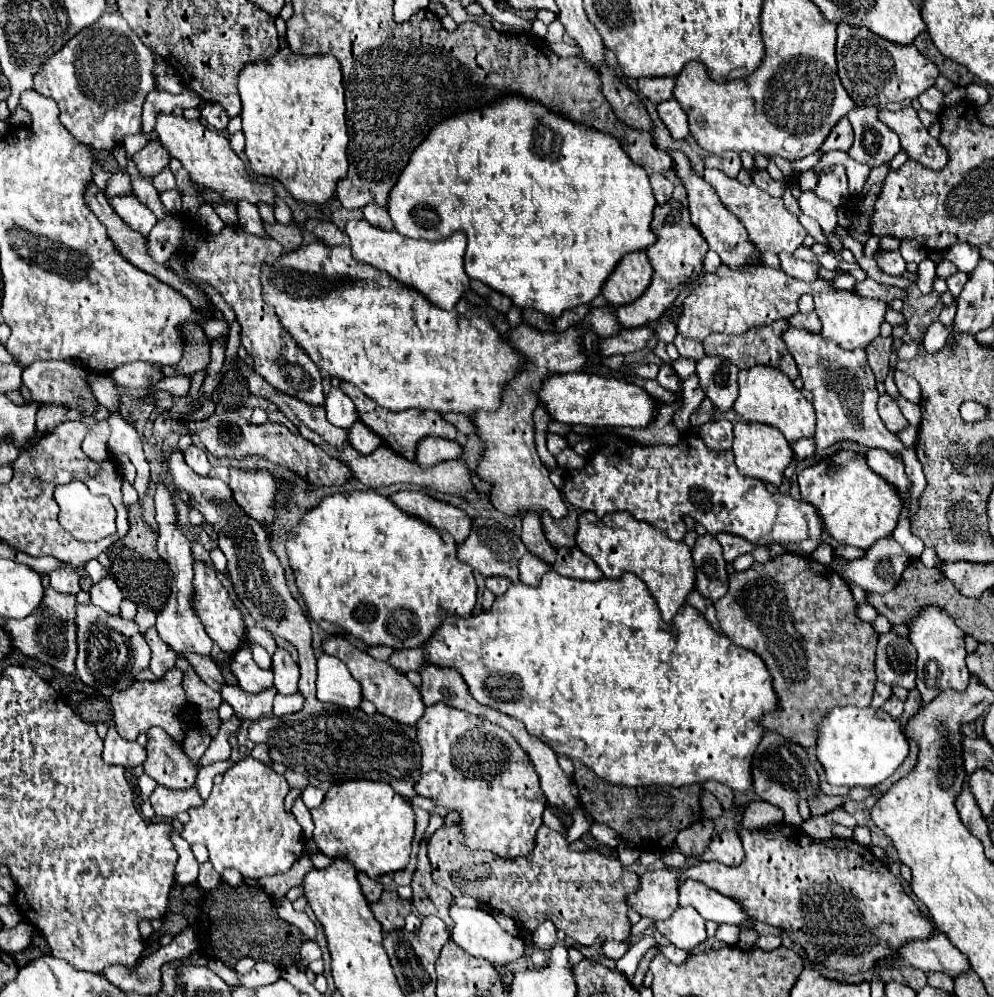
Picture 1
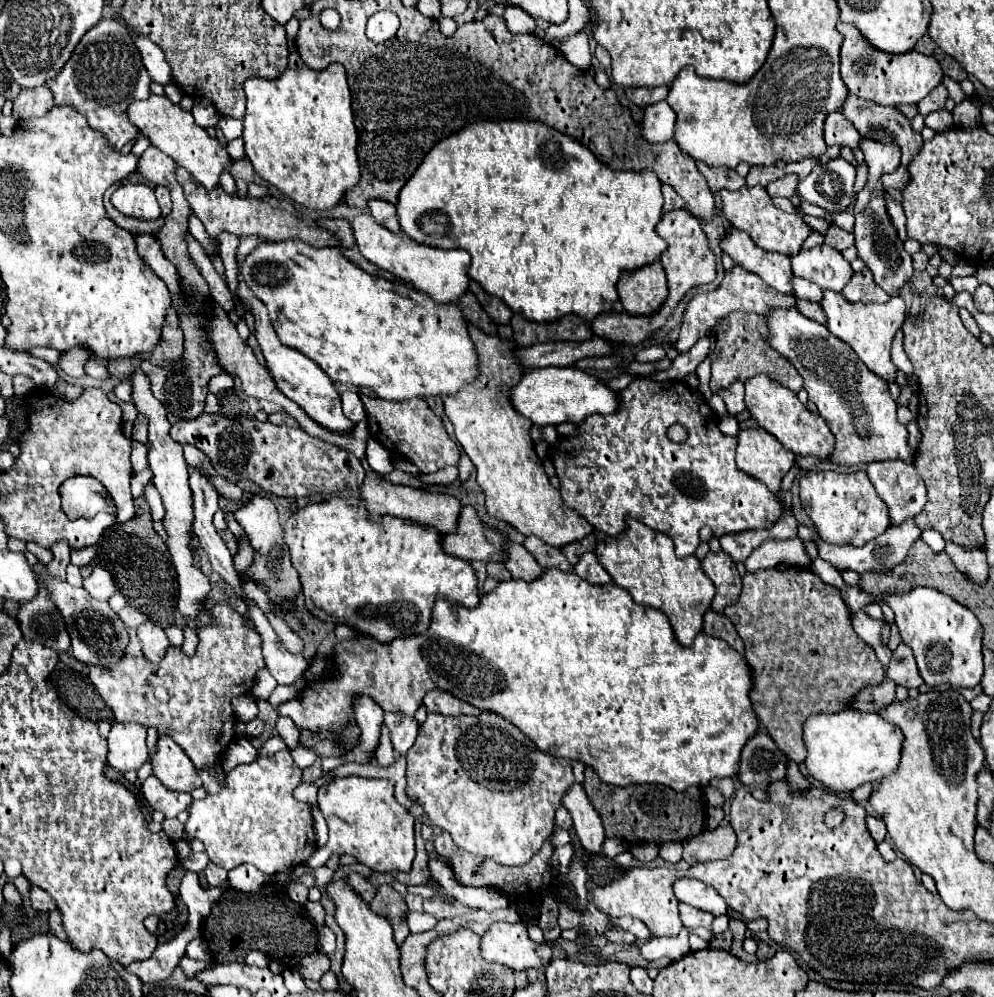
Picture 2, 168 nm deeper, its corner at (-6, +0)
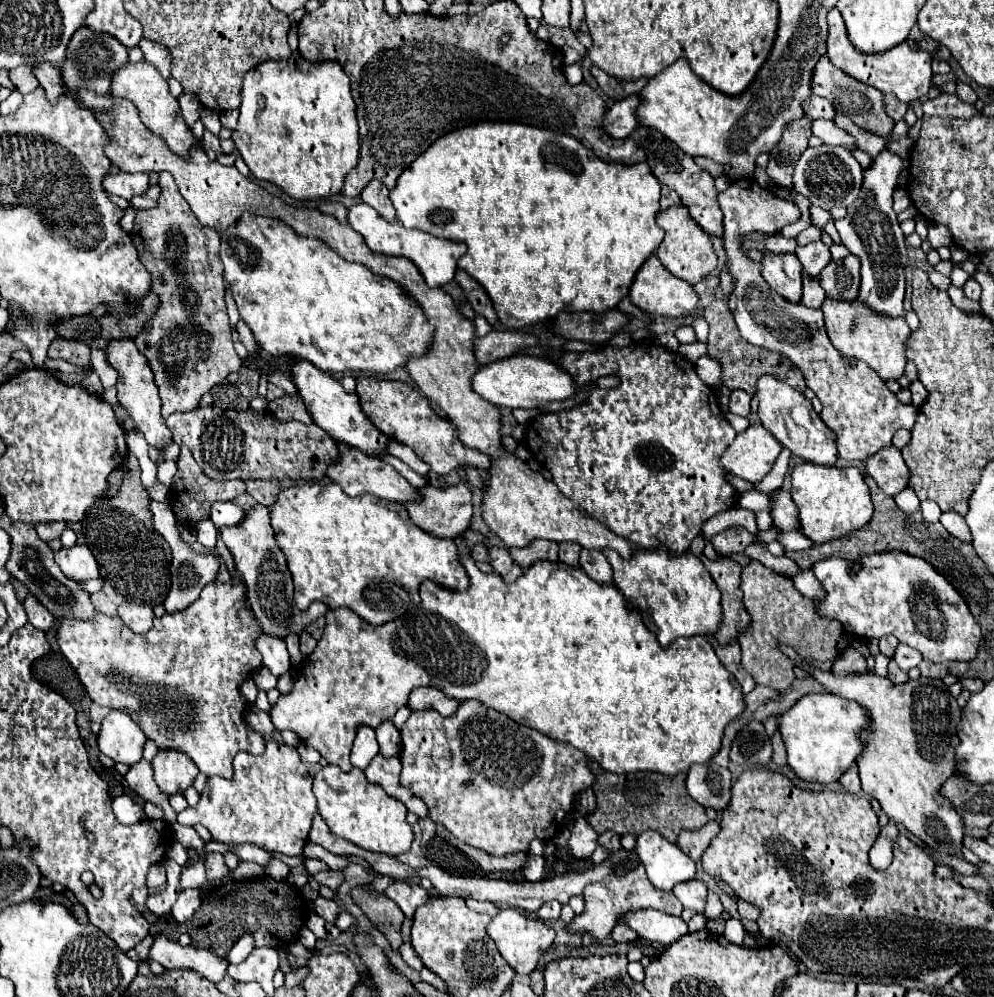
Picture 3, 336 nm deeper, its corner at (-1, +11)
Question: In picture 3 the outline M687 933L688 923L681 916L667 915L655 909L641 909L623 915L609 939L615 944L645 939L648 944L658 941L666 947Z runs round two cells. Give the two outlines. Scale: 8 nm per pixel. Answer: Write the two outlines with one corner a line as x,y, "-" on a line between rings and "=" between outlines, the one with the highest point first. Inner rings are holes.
655,909
631,911
620,921
627,923
637,933
638,939
645,939
648,944
658,941
666,947
688,933
688,923
681,916
667,915
=
624,921
618,922
616,927
610,933
609,939
615,944
626,943
626,942
635,942
638,939
637,933
624,923

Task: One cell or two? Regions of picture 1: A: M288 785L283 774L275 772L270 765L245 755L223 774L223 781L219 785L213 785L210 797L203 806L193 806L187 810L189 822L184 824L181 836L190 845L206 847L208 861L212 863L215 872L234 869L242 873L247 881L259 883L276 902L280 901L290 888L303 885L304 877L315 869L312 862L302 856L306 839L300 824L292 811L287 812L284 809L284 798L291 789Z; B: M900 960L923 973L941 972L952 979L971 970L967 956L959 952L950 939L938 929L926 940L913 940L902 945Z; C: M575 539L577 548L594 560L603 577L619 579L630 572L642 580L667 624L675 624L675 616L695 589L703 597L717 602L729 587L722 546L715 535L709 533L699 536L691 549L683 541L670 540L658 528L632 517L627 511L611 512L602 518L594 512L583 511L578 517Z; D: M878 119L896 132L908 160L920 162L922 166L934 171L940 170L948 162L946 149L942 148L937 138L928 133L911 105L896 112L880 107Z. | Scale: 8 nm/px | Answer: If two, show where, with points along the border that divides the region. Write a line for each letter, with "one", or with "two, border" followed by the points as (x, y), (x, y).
A: two, border (302, 856), (286, 871), (264, 875), (255, 881)
B: one
C: two, border (691, 549), (691, 557), (695, 568), (695, 588)
D: one

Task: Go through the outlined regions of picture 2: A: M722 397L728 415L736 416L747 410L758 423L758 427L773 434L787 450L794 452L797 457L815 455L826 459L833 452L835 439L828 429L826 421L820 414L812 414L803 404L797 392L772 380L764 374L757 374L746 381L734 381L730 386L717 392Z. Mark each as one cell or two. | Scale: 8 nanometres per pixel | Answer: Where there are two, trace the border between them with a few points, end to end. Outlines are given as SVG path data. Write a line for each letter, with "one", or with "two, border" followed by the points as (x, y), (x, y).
A: two, border (745, 381), (744, 395), (745, 409)

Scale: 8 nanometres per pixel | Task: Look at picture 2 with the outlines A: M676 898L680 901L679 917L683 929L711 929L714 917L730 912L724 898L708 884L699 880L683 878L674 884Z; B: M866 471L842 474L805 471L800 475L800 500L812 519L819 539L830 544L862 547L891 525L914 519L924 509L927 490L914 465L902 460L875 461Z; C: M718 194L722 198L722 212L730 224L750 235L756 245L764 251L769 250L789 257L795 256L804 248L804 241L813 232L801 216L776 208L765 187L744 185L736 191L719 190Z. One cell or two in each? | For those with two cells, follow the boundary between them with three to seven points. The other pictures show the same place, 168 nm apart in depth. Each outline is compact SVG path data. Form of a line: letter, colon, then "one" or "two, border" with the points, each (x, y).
A: two, border (680, 903), (689, 903), (693, 907), (698, 907), (715, 916)
B: two, border (866, 471), (875, 492), (888, 508), (891, 524)
C: one

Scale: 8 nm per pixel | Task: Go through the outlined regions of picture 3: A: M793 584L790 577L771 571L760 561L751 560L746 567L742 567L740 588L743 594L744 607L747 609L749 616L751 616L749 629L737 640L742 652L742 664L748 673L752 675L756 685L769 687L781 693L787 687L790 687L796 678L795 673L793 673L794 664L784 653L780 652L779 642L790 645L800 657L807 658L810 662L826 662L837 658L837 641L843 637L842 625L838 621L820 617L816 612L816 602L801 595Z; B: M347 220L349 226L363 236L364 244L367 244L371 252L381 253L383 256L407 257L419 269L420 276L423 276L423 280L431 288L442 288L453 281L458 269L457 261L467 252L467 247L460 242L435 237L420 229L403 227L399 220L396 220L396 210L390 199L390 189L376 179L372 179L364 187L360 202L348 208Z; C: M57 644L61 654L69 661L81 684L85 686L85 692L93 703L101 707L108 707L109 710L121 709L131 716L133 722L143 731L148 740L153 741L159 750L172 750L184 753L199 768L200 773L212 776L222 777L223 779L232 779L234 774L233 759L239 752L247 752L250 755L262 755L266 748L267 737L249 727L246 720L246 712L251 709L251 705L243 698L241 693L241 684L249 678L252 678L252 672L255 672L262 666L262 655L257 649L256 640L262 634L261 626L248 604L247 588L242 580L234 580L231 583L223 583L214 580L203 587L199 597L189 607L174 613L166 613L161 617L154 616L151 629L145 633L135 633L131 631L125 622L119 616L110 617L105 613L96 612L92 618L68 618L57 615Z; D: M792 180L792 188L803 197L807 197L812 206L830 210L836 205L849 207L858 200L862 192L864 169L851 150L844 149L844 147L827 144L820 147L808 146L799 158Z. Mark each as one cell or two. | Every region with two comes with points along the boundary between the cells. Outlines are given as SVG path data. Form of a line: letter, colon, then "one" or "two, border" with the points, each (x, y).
A: one
B: two, border (360, 201), (364, 201), (372, 206), (385, 219), (389, 221), (396, 220)
C: one
D: one

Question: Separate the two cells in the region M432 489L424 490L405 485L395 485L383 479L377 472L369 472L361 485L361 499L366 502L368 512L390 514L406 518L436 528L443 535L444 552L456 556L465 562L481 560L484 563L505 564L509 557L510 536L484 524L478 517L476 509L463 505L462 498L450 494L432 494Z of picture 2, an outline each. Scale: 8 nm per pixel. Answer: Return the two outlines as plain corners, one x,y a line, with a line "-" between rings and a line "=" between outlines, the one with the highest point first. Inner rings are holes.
369,472
361,485
361,499
366,502
368,512
374,514
390,514
406,518
436,528
441,534
455,533
459,528
459,516
463,511
462,498
454,498
450,494
432,494
432,489
424,490
405,485
395,485
383,479
377,472
=
463,505
456,532
443,534
444,552
469,563
481,560
505,564
509,557
509,543
512,543
510,536
484,524
470,505

